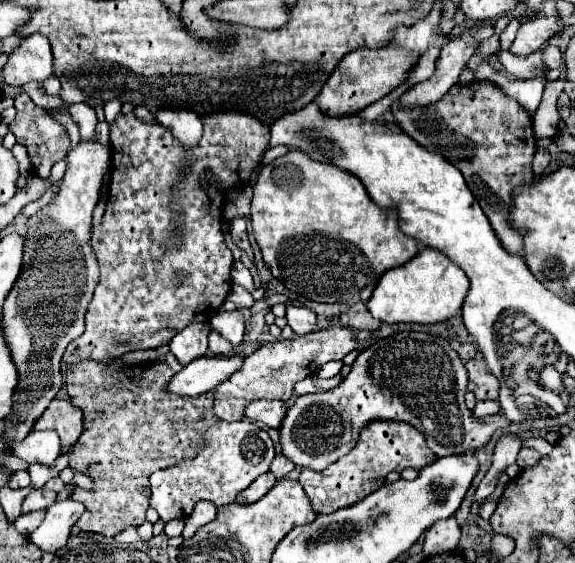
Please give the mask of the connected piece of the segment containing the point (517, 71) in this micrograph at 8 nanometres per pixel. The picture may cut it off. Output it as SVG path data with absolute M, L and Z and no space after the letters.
M501 50L497 52L501 64L505 66L507 72L511 72L513 76L519 76L519 78L531 78L535 74L545 72L545 64L543 64L543 58L541 58L541 50L531 54L527 57L520 57L511 54L508 50Z

